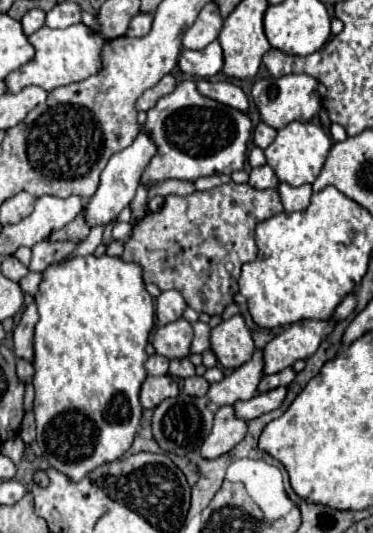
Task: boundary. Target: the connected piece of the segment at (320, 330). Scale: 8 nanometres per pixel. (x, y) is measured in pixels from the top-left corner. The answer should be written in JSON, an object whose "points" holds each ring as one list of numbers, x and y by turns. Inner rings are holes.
{"points":[[302,319,288,325,264,347,264,373,278,373,286,367,292,367,298,359,308,359,314,355,322,339,326,339,326,335,330,335,334,329,334,323,334,319]]}

